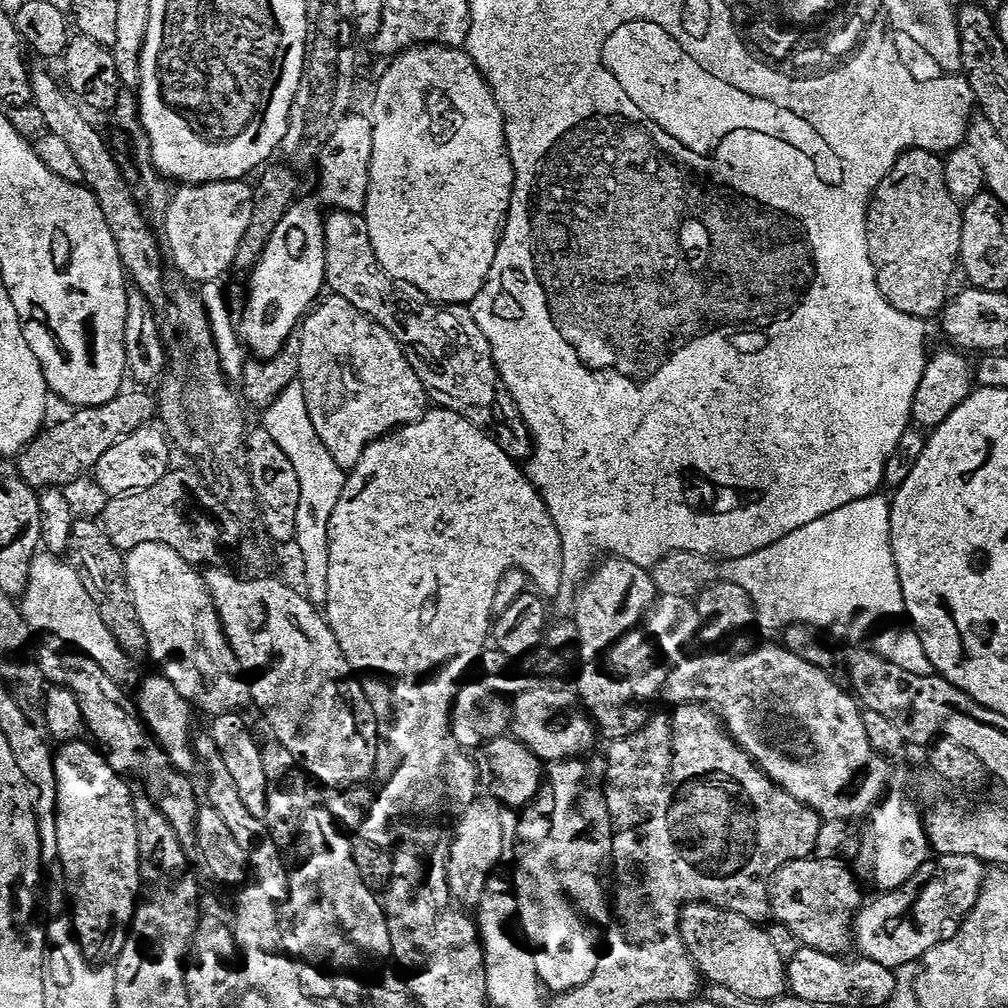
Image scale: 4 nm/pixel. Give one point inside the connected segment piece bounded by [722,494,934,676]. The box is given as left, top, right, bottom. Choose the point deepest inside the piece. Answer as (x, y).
(837, 573)

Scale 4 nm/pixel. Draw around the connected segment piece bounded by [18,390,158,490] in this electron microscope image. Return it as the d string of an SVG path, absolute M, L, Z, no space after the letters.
M136 390L129 400L125 398L117 398L106 402L106 406L94 406L93 408L82 408L73 411L69 420L64 420L61 424L56 424L52 429L41 431L40 435L19 453L18 467L22 479L35 490L43 490L48 488L63 489L66 484L72 484L76 480L76 476L80 476L84 472L84 468L88 470L95 469L97 462L102 458L102 454L106 454L106 450L110 450L110 446L114 446L118 442L122 442L130 434L134 434L138 430L149 427L157 419L158 416L158 400L155 395L147 396L147 391Z

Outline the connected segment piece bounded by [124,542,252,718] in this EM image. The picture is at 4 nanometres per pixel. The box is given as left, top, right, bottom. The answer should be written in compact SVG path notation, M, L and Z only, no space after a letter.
M146 542L142 546L134 546L134 550L124 557L124 573L128 579L130 598L134 602L134 610L138 610L138 622L142 622L142 630L146 632L150 660L160 664L159 671L174 686L174 690L178 690L178 694L182 694L182 698L188 700L193 709L199 710L201 708L202 711L209 712L209 717L212 718L223 716L225 712L239 713L244 710L240 708L249 707L252 704L252 690L249 681L241 673L240 664L236 661L234 650L226 638L224 627L220 624L220 615L214 606L214 598L210 594L208 584L204 581L203 575L199 571L196 573L196 571L198 571L197 565L190 563L186 558L182 558L182 554L178 554L178 550L170 550L170 546L162 546L158 542Z

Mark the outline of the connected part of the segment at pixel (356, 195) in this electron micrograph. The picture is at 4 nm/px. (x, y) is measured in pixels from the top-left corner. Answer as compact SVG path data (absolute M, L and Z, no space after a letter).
M349 114L342 122L338 122L320 151L320 200L328 210L363 213L366 206L374 154L374 134L371 119L367 115L356 115Z

